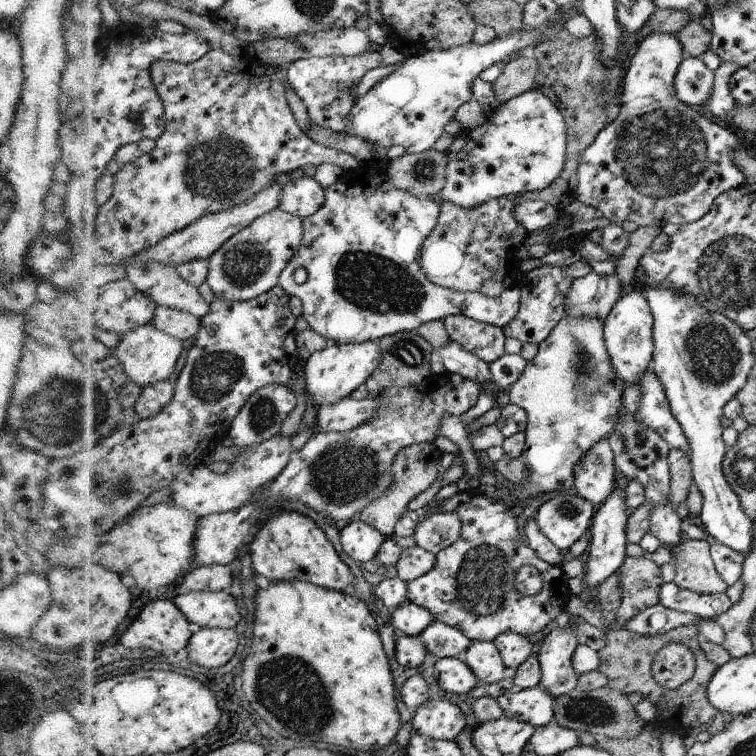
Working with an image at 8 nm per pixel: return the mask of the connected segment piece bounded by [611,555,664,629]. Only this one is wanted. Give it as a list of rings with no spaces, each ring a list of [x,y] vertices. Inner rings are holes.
[[[626,555],[617,570],[620,577],[621,601],[617,620],[611,628],[625,628],[626,622],[639,612],[653,607],[659,602],[659,592],[663,585],[660,567],[648,556]]]

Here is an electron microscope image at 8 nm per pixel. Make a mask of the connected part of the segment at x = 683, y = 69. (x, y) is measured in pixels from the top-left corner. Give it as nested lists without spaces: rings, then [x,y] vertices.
[[[691,57],[679,66],[675,89],[680,100],[688,106],[705,106],[715,86],[715,71],[702,58]]]

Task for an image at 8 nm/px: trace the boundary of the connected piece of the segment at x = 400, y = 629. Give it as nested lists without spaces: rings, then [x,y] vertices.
[[[408,600],[391,611],[391,625],[398,634],[418,637],[434,620],[428,609]]]

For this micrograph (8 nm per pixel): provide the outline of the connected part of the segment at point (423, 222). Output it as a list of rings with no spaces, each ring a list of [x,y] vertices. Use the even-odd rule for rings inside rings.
[[[382,154],[378,160],[362,162],[358,165],[358,168],[343,171],[332,186],[325,188],[327,201],[324,203],[323,208],[316,214],[304,219],[305,237],[302,246],[299,248],[299,251],[296,251],[295,257],[291,260],[288,268],[284,270],[283,276],[281,277],[281,285],[292,296],[298,296],[298,298],[302,300],[304,316],[311,325],[311,328],[323,334],[330,341],[330,344],[357,345],[366,341],[374,342],[394,333],[417,332],[419,326],[425,322],[444,320],[447,316],[455,314],[465,314],[481,323],[488,323],[489,325],[500,328],[505,327],[506,324],[515,318],[520,306],[521,289],[518,286],[508,289],[499,297],[492,297],[489,293],[483,294],[476,291],[461,293],[460,291],[453,291],[446,287],[438,286],[423,273],[423,269],[420,266],[422,246],[426,244],[427,238],[431,236],[435,230],[435,226],[439,222],[441,207],[436,199],[419,199],[390,182],[391,178],[387,170],[391,160],[387,160],[385,157],[386,154]],[[300,268],[305,268],[308,272],[307,281],[303,284],[296,282],[296,270],[300,270]]]

